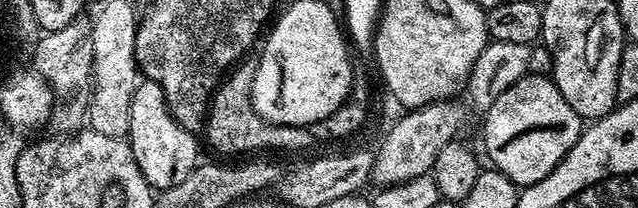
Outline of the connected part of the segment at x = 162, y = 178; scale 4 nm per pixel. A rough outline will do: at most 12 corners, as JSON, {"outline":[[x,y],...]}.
{"outline":[[141,80],[127,143],[153,190],[198,164],[197,138],[170,115],[162,87]]}

